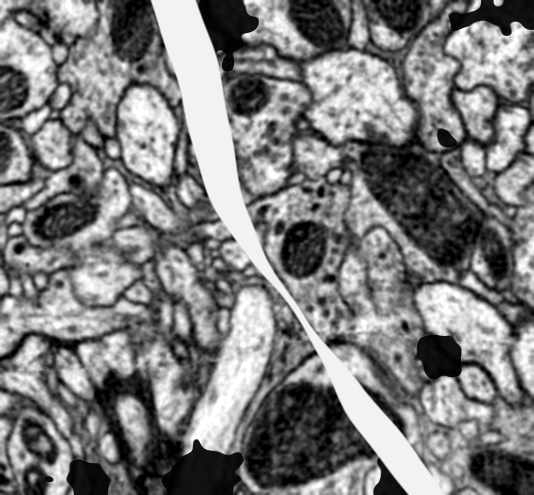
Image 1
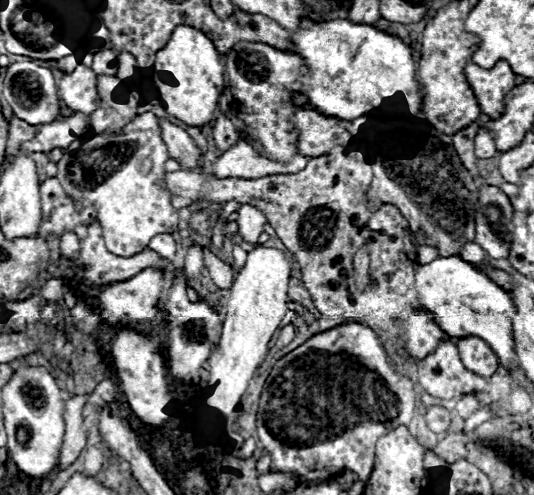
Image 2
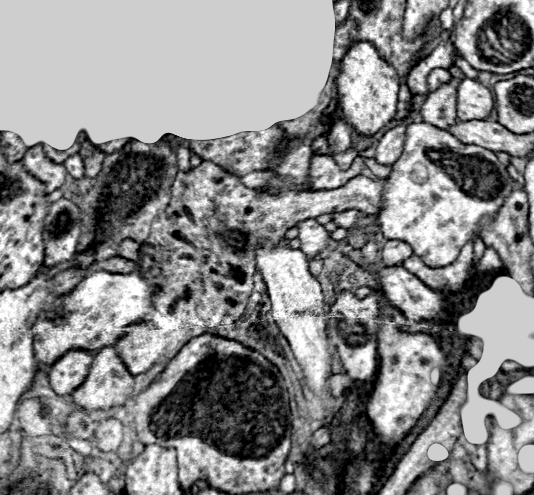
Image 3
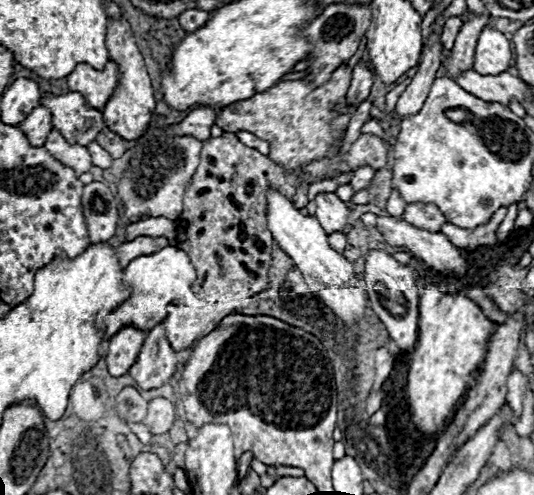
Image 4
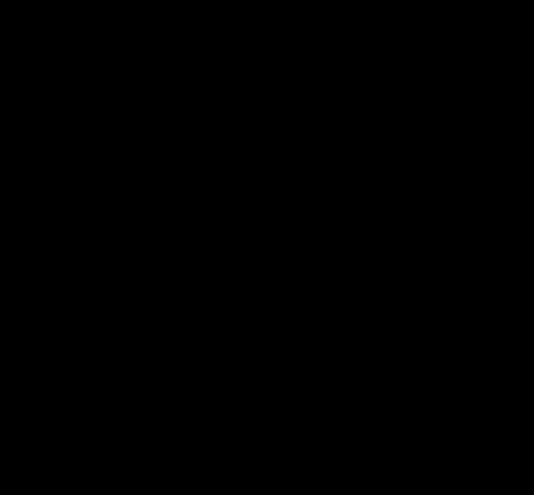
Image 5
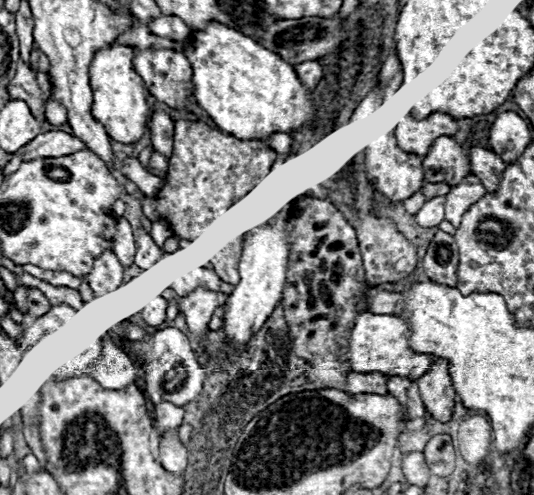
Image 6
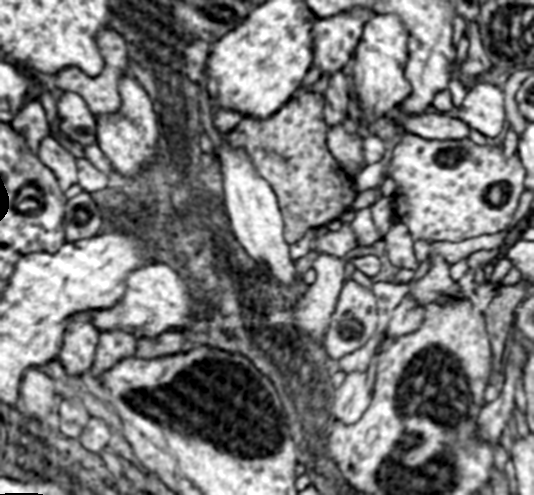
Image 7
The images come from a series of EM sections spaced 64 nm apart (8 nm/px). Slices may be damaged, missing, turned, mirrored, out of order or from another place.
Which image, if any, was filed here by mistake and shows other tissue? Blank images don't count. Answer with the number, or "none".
none

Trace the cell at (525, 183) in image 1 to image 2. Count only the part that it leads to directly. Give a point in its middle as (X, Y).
(511, 163)

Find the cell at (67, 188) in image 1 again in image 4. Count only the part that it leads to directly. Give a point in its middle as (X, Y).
(461, 56)

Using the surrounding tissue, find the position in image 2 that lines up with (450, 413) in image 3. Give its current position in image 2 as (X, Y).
(100, 403)

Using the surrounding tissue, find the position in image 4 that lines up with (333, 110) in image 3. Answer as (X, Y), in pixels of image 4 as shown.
(357, 64)

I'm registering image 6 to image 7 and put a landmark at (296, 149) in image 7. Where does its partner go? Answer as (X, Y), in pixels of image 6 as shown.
(201, 165)

